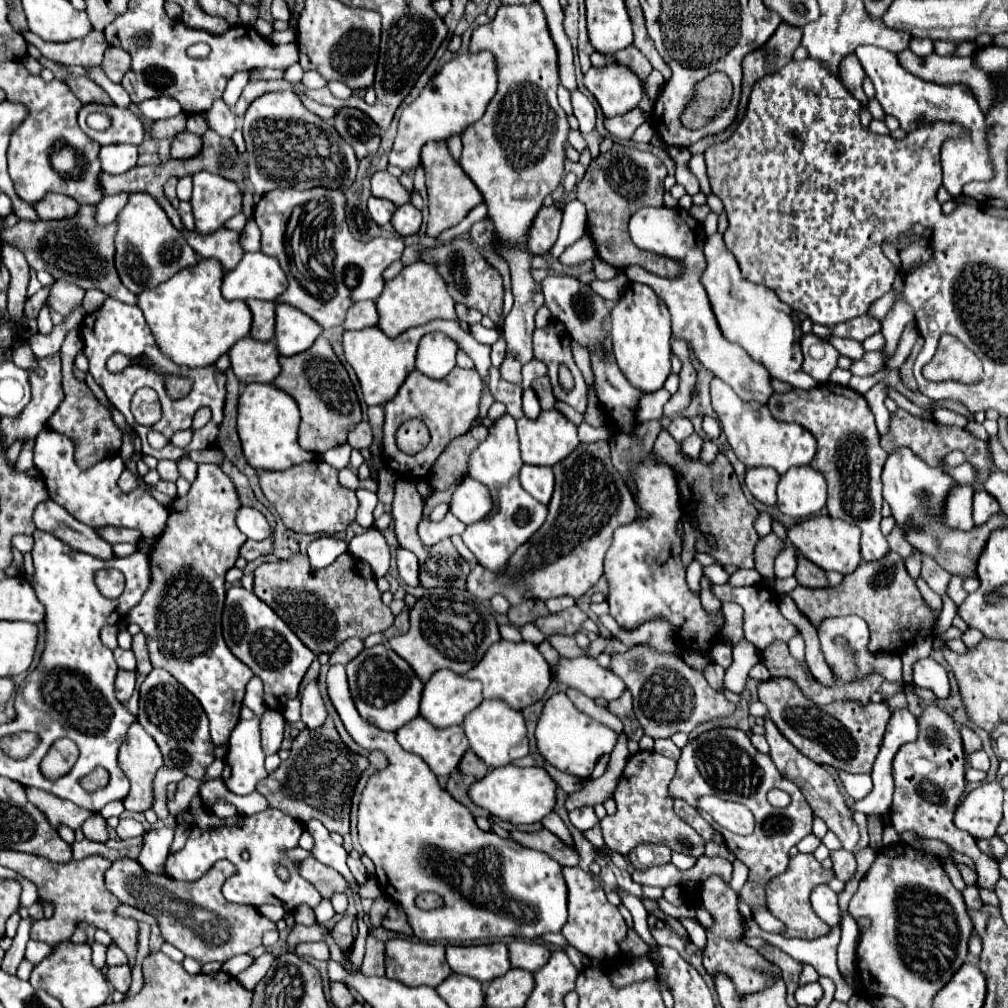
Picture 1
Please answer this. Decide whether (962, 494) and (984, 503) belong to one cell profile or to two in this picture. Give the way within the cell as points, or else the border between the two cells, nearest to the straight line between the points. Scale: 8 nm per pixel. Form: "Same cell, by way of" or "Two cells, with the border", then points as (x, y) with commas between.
Two cells, with the border (975, 489), (973, 495), (972, 516), (976, 526)

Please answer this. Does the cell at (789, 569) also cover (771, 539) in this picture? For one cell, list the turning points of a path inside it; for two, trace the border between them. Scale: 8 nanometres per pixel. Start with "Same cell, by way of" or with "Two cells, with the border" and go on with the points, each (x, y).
Two cells, with the border (776, 578), (775, 559), (777, 558), (777, 555), (779, 555), (779, 553), (781, 552), (781, 549), (784, 549), (784, 547), (787, 544)

